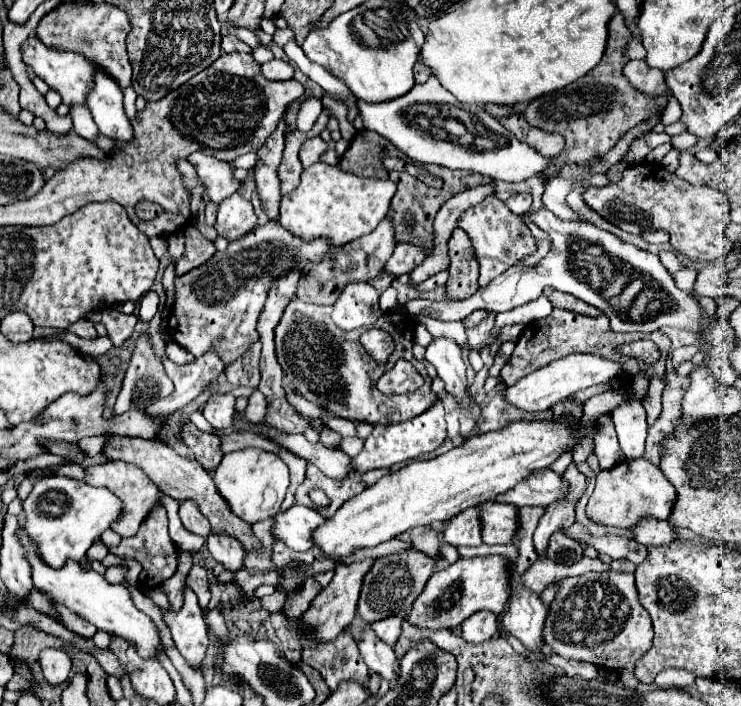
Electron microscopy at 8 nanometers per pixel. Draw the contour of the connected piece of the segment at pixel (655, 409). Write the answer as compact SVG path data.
M666 376L664 378L652 378L650 380L650 386L645 398L642 401L642 405L645 409L647 422L652 425L656 418L659 416L662 410L662 393L667 384Z

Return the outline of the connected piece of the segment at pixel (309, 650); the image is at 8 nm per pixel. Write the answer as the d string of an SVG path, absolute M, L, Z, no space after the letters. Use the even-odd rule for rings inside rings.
M348 628L332 644L312 644L308 636L296 638L302 644L302 660L324 676L330 690L336 690L342 680L368 682L368 666L360 660L356 640Z

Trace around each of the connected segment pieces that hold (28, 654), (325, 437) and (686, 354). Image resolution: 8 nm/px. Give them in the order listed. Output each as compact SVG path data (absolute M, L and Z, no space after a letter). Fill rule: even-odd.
M30 624L16 630L16 636L14 636L14 656L28 662L28 666L32 668L34 676L42 680L42 670L40 670L40 662L38 662L38 652L46 646L54 646L54 648L66 648L70 650L68 644L64 644L62 640L56 640L56 636L48 636L46 632L40 632L38 628L32 628Z
M322 428L320 430L320 442L326 446L326 448L332 448L332 450L340 450L340 440L342 436L338 432L332 432L330 428Z
M684 346L684 348L678 348L678 352L672 354L672 366L674 366L674 370L676 370L680 364L692 360L692 356L694 356L696 352L698 352L698 346Z

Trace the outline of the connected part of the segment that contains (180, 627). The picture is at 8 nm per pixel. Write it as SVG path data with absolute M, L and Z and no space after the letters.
M184 586L184 606L180 612L164 612L164 620L172 632L172 640L184 660L196 668L208 650L208 630L196 594Z

